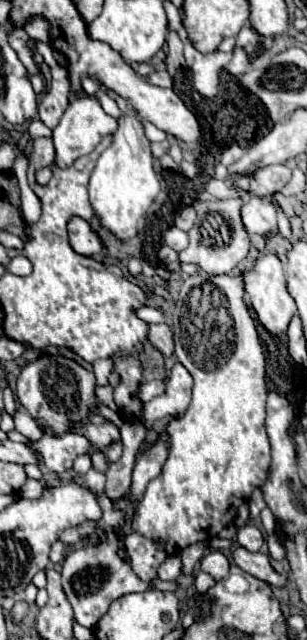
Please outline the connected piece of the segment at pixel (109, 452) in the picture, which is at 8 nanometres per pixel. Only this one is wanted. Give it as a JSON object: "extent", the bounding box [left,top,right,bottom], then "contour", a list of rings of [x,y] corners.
{"extent":[103,440,123,463],"contour":[[[121,440],[111,442],[111,444],[103,450],[103,454],[105,454],[105,458],[108,459],[109,463],[119,460],[121,458],[121,454],[123,454],[123,444],[121,444]]]}

